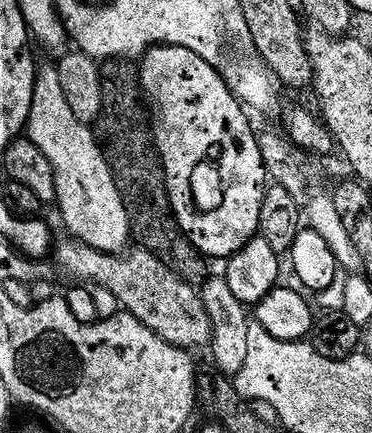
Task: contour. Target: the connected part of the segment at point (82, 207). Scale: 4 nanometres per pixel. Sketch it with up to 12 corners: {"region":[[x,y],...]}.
{"region":[[40,65],[27,136],[71,236],[129,248],[124,196],[91,128]]}

